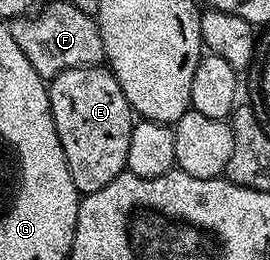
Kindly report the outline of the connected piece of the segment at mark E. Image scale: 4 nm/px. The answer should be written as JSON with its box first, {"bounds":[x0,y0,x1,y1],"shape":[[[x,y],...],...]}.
{"bounds":[47,66,135,194],"shape":[[[98,66],[63,70],[54,80],[48,81],[47,87],[55,130],[59,134],[67,166],[71,170],[71,182],[75,182],[78,193],[81,194],[103,190],[107,182],[114,180],[120,172],[126,171],[127,146],[131,146],[131,130],[135,123],[134,110],[127,102],[119,82],[108,67]]]}

